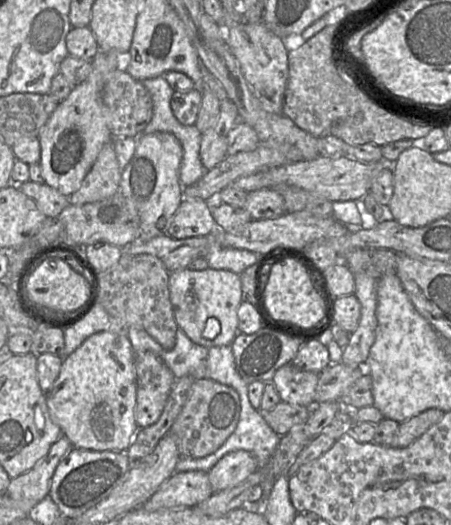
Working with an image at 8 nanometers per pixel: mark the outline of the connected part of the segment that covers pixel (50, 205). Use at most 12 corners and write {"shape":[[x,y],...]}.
{"shape":[[46,183],[18,186],[46,217],[70,205],[67,196]]}

